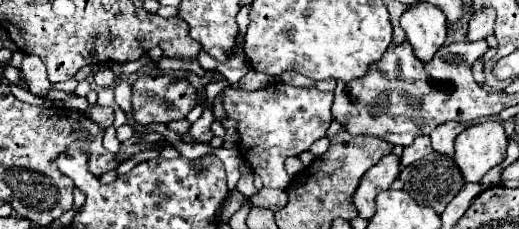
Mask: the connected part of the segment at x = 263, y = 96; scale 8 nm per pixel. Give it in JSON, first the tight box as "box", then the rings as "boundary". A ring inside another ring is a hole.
{"box":[222,83,332,187],"boundary":[[[272,83],[266,89],[244,91],[226,87],[222,93],[222,107],[228,117],[232,117],[240,135],[240,155],[252,167],[256,175],[262,177],[264,187],[288,187],[288,173],[284,169],[284,159],[290,155],[300,155],[308,151],[310,145],[326,135],[326,129],[332,123],[332,91],[302,89],[284,83]]]}

